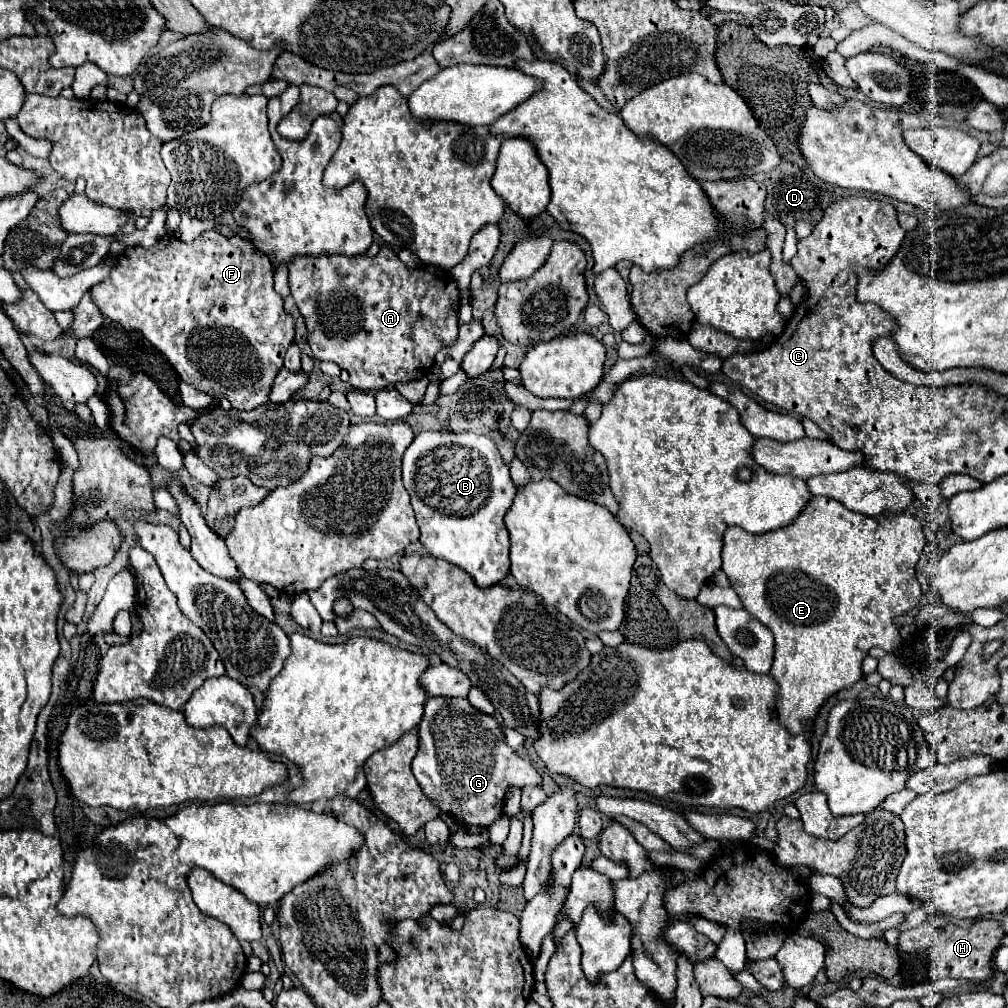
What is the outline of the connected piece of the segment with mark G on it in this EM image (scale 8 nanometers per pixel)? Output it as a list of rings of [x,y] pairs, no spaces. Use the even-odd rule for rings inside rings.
[[[432,696],[426,702],[412,774],[442,812],[450,812],[466,826],[482,828],[502,816],[504,794],[510,786],[540,784],[536,768],[506,744],[502,724],[494,716],[472,708],[466,698],[448,700],[444,696]]]

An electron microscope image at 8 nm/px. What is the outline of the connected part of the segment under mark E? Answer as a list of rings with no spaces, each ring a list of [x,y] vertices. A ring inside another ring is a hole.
[[[812,498],[802,516],[780,530],[750,534],[740,526],[724,532],[722,560],[732,588],[738,592],[744,608],[758,618],[776,638],[776,652],[770,674],[780,686],[778,718],[792,732],[802,732],[806,720],[812,720],[826,698],[842,688],[850,688],[862,678],[862,660],[874,646],[894,652],[902,642],[896,618],[914,610],[922,600],[920,584],[914,576],[916,562],[924,548],[920,524],[908,516],[896,518],[866,516],[848,510],[832,498]]]

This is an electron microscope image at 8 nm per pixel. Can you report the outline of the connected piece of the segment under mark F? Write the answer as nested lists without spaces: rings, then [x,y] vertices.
[[[208,230],[208,232],[204,232],[204,236],[196,238],[190,244],[178,240],[176,236],[164,236],[152,248],[126,248],[118,256],[118,264],[114,266],[112,274],[104,282],[92,286],[92,298],[94,298],[94,302],[100,308],[100,312],[106,318],[110,318],[112,322],[118,322],[126,330],[138,330],[138,332],[142,332],[150,340],[150,344],[154,348],[158,348],[168,358],[168,362],[176,368],[176,372],[180,374],[180,378],[184,382],[192,384],[200,392],[210,394],[216,400],[228,398],[230,404],[236,410],[252,410],[252,408],[258,408],[260,404],[266,404],[268,402],[268,396],[270,396],[270,388],[274,384],[274,378],[280,372],[280,368],[284,366],[284,354],[286,354],[288,346],[294,342],[294,320],[292,320],[290,314],[284,312],[284,308],[282,308],[282,296],[274,292],[274,286],[272,284],[274,282],[272,282],[270,262],[266,258],[262,258],[252,248],[252,244],[248,240],[244,240],[240,236],[224,236],[218,230]]]

